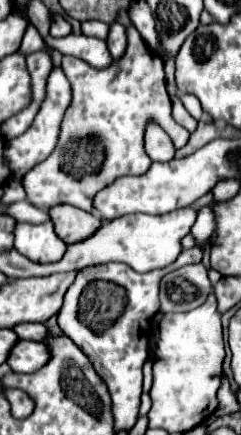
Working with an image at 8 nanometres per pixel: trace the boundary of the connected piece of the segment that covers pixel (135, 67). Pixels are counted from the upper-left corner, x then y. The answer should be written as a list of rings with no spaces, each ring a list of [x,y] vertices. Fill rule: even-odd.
[[[128,27],[128,49],[126,49],[124,57],[120,61],[114,61],[108,69],[96,69],[76,57],[64,57],[62,69],[72,85],[72,103],[62,121],[58,147],[46,161],[42,161],[38,167],[30,169],[22,177],[22,187],[26,191],[26,199],[44,211],[48,211],[48,207],[56,207],[56,205],[72,205],[72,207],[78,207],[84,211],[94,211],[92,197],[96,195],[96,191],[100,191],[102,187],[112,183],[116,177],[142,175],[152,165],[152,159],[148,157],[148,153],[144,149],[144,131],[150,121],[160,125],[170,135],[176,149],[186,145],[190,133],[184,127],[180,127],[170,115],[172,103],[170,103],[170,97],[166,91],[162,57],[158,57],[152,51],[146,51],[144,41],[134,27]]]

